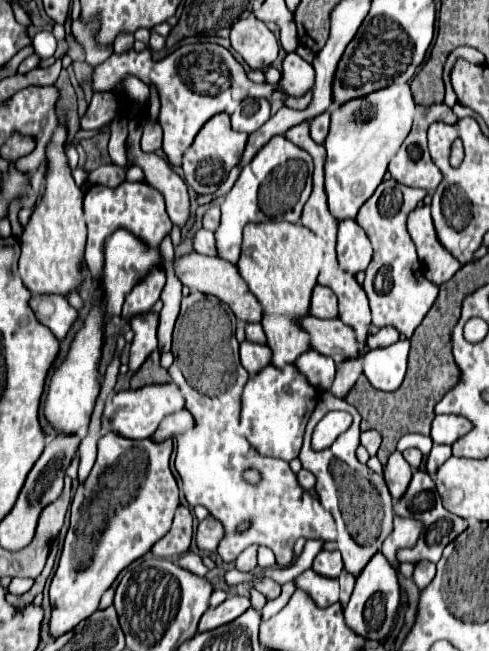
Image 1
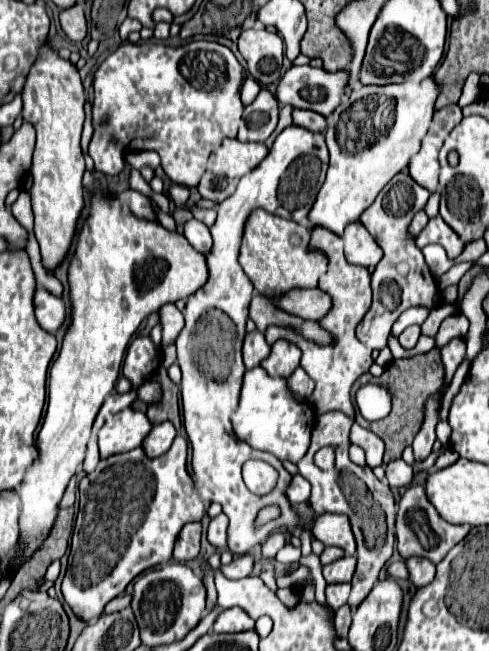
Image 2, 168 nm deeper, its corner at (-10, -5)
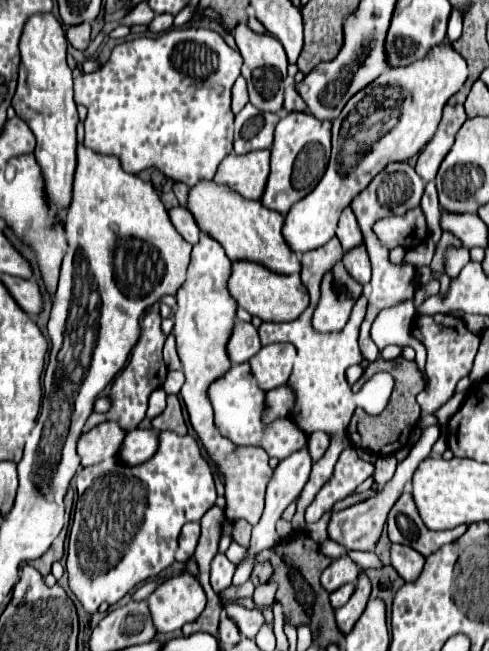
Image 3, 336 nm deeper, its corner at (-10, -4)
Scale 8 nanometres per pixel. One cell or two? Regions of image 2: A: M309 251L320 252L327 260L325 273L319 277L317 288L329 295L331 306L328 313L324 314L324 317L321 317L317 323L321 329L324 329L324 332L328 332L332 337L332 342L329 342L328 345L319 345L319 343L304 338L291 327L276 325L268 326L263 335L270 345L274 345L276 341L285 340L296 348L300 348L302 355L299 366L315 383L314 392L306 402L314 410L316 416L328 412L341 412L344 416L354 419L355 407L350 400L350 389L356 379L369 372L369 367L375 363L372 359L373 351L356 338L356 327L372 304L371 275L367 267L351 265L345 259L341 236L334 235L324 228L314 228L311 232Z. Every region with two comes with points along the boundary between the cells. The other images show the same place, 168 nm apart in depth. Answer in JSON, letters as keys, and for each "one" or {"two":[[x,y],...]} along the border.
{"A":"one"}

